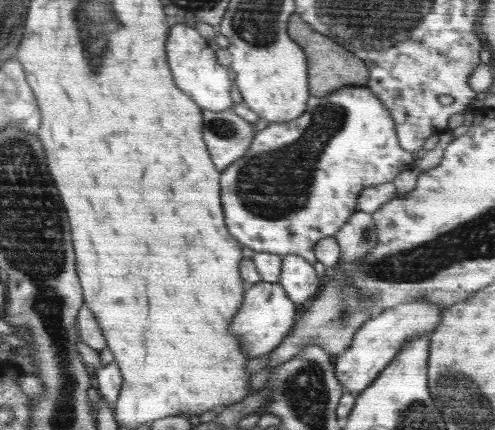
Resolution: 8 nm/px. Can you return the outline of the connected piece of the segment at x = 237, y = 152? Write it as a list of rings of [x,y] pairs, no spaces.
[[[202,109],[202,124],[204,132],[204,142],[208,148],[212,162],[218,170],[224,170],[226,167],[231,166],[236,160],[243,158],[252,142],[255,140],[258,131],[252,128],[252,123],[244,120],[243,117],[236,116],[235,112],[231,109],[220,112],[212,112],[210,110]]]

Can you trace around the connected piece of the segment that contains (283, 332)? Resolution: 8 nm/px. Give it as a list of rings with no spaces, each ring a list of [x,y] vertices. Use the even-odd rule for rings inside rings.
[[[263,281],[248,289],[248,296],[244,298],[243,307],[232,320],[232,332],[240,336],[240,342],[244,348],[248,348],[248,357],[266,355],[280,346],[290,332],[290,328],[296,322],[296,304],[289,296],[286,296],[286,289],[279,283],[268,283]]]

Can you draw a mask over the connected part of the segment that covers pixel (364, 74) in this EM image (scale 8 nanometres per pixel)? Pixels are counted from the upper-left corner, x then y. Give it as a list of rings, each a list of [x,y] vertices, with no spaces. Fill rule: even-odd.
[[[296,14],[292,16],[292,28],[287,28],[287,32],[296,36],[296,44],[304,44],[304,52],[308,52],[308,60],[312,60],[312,96],[328,96],[348,86],[366,87],[370,82],[370,69],[366,62],[330,37],[316,33],[311,27],[302,16]]]

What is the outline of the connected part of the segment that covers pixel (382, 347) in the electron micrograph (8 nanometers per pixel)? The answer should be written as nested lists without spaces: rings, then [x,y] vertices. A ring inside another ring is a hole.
[[[420,300],[419,302],[408,302],[400,304],[396,308],[388,308],[378,316],[368,320],[356,331],[354,342],[347,351],[338,355],[335,361],[335,376],[340,385],[347,389],[347,393],[357,396],[362,391],[371,387],[378,377],[383,373],[384,368],[399,354],[408,340],[418,336],[428,336],[436,330],[436,327],[443,321],[445,308]]]

